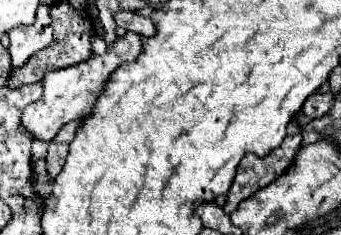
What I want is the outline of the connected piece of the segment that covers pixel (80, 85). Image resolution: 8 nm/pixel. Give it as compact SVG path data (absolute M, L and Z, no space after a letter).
M126 33L122 39L116 39L116 43L112 47L108 47L106 57L90 57L88 61L82 61L78 65L66 67L62 71L54 71L48 73L44 83L44 95L42 99L30 103L24 113L22 113L22 125L24 129L40 141L54 141L54 137L58 135L58 131L68 123L68 121L78 121L82 117L88 117L94 101L98 99L100 89L104 89L106 81L110 79L110 73L114 73L114 69L118 69L124 61L136 61L136 57L140 55L142 43L140 43L140 35L138 33Z

